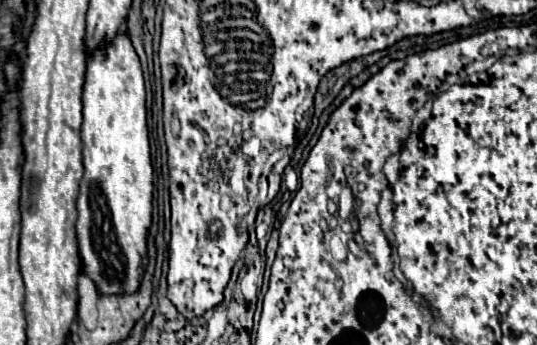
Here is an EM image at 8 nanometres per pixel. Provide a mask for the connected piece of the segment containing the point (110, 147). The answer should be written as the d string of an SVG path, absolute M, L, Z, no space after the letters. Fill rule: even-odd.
M117 35L109 43L109 49L99 49L89 59L81 113L85 173L77 197L77 243L83 273L95 283L101 295L129 295L139 289L147 269L153 167L147 135L145 83L139 57L127 35Z

